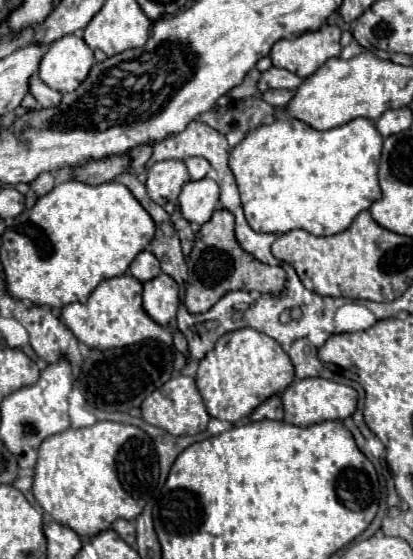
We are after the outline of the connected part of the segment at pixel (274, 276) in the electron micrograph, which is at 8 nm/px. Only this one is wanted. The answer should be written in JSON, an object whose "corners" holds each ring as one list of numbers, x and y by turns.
{"corners":[[215,210,211,220,201,226,195,236,193,250,187,258,187,294,185,306,191,314,207,312,221,296,231,290,257,290,261,294,279,294,285,286,285,270,281,266,267,266,253,258,249,252,241,250,235,240,235,218,229,210]]}

